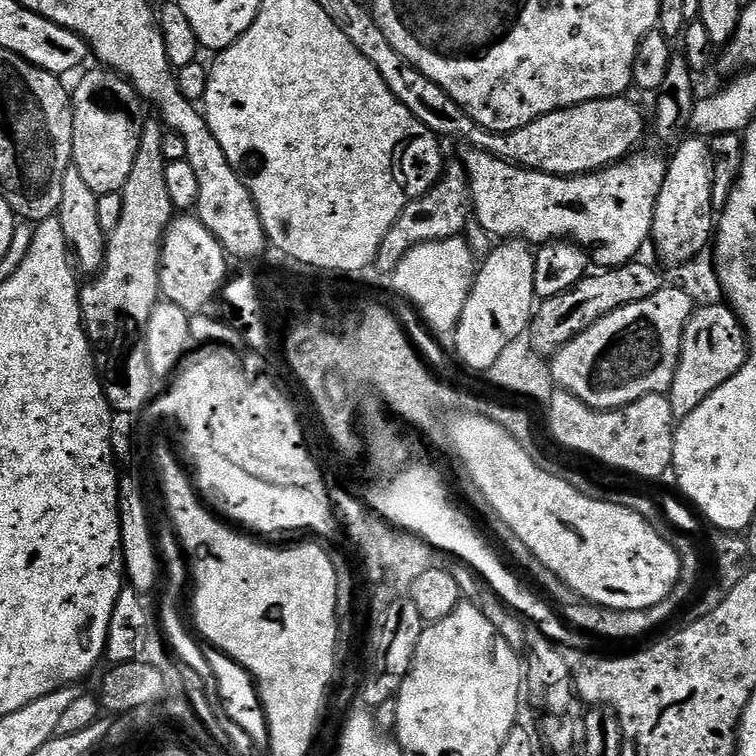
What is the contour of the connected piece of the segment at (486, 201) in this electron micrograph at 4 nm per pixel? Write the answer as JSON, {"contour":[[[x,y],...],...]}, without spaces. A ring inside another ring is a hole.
{"contour":[[[472,148],[462,163],[468,172],[475,223],[492,238],[523,240],[532,246],[553,240],[587,246],[591,263],[600,270],[633,263],[652,235],[654,210],[668,169],[665,157],[640,151],[584,176],[551,176]]]}

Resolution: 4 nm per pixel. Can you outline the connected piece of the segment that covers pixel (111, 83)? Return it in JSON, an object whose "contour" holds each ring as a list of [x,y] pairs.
{"contour":[[[96,66],[93,72],[81,78],[71,97],[74,122],[72,164],[96,196],[123,193],[130,170],[134,170],[134,158],[146,123],[145,105],[137,96],[136,87],[119,72]]]}

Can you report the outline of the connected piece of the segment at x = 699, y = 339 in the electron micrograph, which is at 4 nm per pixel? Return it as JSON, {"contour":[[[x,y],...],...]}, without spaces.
{"contour":[[[727,303],[704,304],[693,311],[691,318],[688,319],[688,325],[684,327],[684,336],[682,337],[682,346],[680,347],[680,361],[674,374],[672,387],[668,389],[666,395],[670,402],[670,410],[674,410],[677,421],[682,421],[718,386],[722,386],[748,360],[748,336],[744,332],[743,322],[737,318],[736,313],[732,311]]]}

